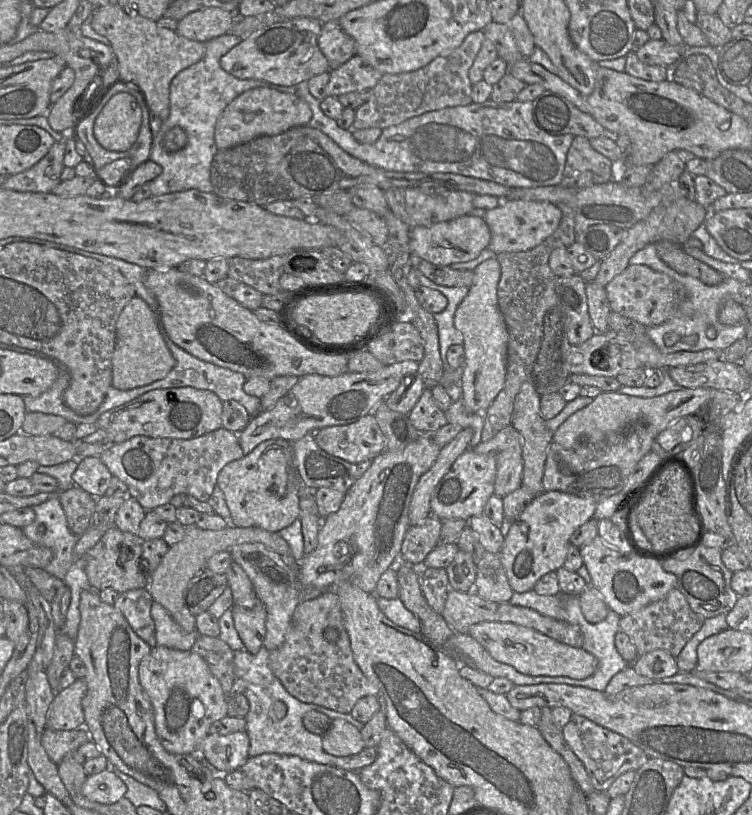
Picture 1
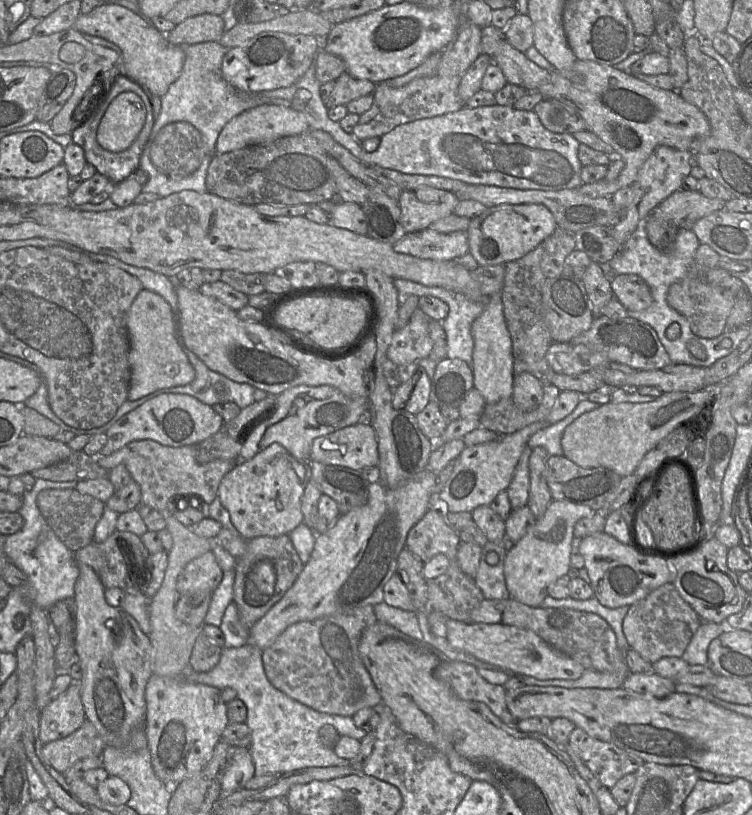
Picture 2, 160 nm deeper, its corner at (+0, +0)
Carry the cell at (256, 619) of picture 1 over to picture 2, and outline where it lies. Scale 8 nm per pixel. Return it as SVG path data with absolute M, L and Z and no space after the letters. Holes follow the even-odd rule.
M289 534L261 536L247 542L245 553L235 566L233 602L242 625L251 629L254 624L285 595L304 568Z

